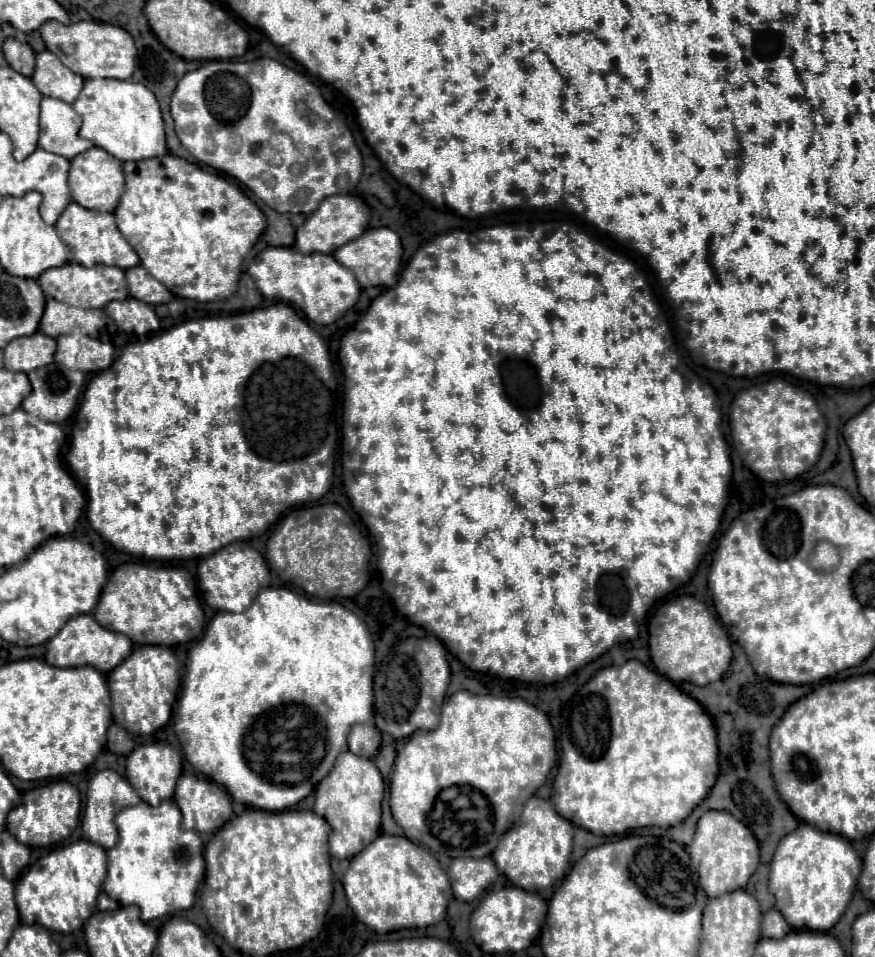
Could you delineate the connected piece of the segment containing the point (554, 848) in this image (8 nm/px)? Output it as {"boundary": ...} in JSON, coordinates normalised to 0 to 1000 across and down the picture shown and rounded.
{"boundary":[[[608,831],[599,841],[594,858],[571,877],[562,898],[569,910],[576,912],[587,927],[597,927],[601,931],[619,931],[631,927],[650,908],[654,875],[656,862],[640,854],[624,835]]]}

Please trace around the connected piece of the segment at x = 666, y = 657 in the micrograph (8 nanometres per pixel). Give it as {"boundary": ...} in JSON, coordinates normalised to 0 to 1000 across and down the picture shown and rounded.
{"boundary":[[[782,622],[759,630],[743,647],[743,687],[750,701],[770,714],[786,712],[793,716],[809,716],[832,701],[837,691],[837,674],[821,651],[821,647],[798,626]]]}

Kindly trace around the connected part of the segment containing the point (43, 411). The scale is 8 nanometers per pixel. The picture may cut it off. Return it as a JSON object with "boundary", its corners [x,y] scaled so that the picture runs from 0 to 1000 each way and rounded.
{"boundary":[[[57,379],[53,383],[37,388],[32,394],[37,400],[37,411],[25,419],[25,427],[32,432],[39,432],[43,438],[55,440],[55,442],[73,442],[89,423],[89,415],[98,398],[96,390],[71,383],[69,379]]]}

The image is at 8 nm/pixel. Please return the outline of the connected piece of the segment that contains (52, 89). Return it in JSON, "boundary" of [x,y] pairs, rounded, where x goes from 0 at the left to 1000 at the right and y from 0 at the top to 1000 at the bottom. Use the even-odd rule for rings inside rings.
{"boundary":[[[48,53],[41,57],[41,74],[37,85],[48,99],[55,99],[75,108],[85,108],[85,103],[89,101],[96,89],[96,83],[82,76],[57,53]]]}

